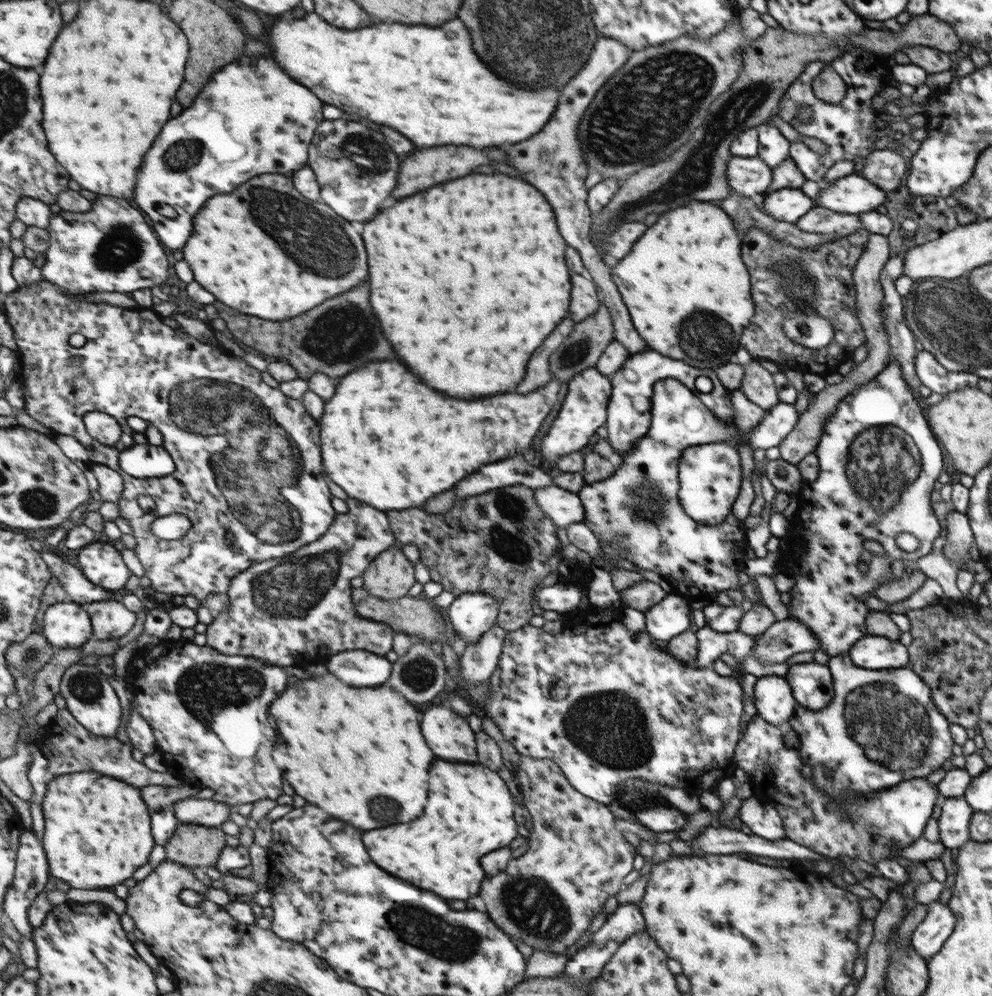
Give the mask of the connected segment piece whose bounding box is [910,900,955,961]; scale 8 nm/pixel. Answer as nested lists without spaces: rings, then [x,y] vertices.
[[[937,900],[929,903],[925,918],[910,936],[910,946],[923,959],[931,958],[939,952],[945,939],[955,926],[955,917],[951,911]]]

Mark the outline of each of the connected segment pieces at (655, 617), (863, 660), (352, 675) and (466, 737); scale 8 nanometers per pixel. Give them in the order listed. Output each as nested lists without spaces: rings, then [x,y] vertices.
[[[675,591],[669,592],[643,612],[644,630],[655,640],[666,643],[681,631],[692,629],[689,601],[690,598]]]
[[[865,636],[865,640],[857,640],[857,644],[849,648],[849,656],[853,656],[853,664],[861,664],[861,668],[909,668],[908,649],[888,637]]]
[[[345,651],[329,660],[329,670],[345,680],[345,684],[361,686],[379,686],[391,678],[393,662],[383,656],[368,651]]]
[[[444,702],[433,703],[433,708],[425,714],[423,732],[437,758],[477,762],[471,728]]]

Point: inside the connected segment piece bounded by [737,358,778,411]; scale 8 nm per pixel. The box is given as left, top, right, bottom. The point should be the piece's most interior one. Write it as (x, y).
(756, 384)

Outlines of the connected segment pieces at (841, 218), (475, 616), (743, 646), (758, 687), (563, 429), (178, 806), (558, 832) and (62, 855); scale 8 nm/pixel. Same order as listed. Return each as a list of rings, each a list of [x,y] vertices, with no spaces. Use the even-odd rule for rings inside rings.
[[[819,206],[809,209],[801,218],[793,222],[793,226],[801,232],[835,235],[837,238],[853,235],[861,229],[858,215],[829,212],[827,208],[819,208]]]
[[[468,592],[458,594],[446,610],[449,623],[459,644],[473,644],[485,631],[495,626],[498,616],[497,600],[487,593]]]
[[[706,625],[694,628],[697,642],[695,665],[700,668],[711,666],[721,654],[729,654],[738,662],[751,656],[756,636],[743,634],[741,631],[717,632]]]
[[[779,676],[757,678],[753,694],[756,715],[767,724],[785,728],[797,705],[788,682]]]
[[[596,366],[585,368],[568,380],[567,392],[557,416],[543,436],[540,450],[543,458],[556,461],[560,456],[580,451],[587,444],[589,436],[595,434],[606,421],[606,404],[609,398],[609,378],[602,375]]]
[[[196,797],[179,800],[173,807],[174,813],[181,823],[199,824],[220,829],[225,822],[231,821],[231,810],[235,810],[235,807],[224,802]]]
[[[520,755],[518,769],[513,774],[522,790],[522,804],[531,816],[531,832],[525,833],[528,848],[521,856],[507,862],[507,870],[487,878],[485,884],[481,884],[479,898],[485,902],[488,916],[493,916],[491,920],[513,940],[521,940],[533,950],[563,955],[586,932],[589,922],[593,920],[579,916],[597,914],[606,903],[603,898],[617,894],[621,878],[631,872],[634,846],[629,846],[617,832],[615,818],[607,806],[573,789],[552,760]]]
[[[101,772],[67,773],[48,778],[42,812],[47,820],[45,850],[49,856],[51,874],[69,882],[73,888],[112,890],[111,886],[123,884],[125,880],[133,878],[135,870],[149,862],[149,856],[155,848],[155,840],[151,834],[151,812],[141,796],[141,790],[123,780],[103,776]]]

